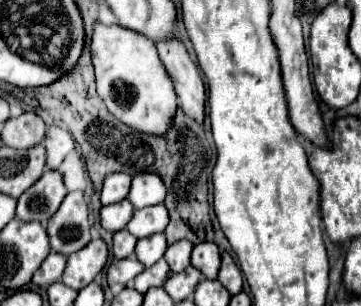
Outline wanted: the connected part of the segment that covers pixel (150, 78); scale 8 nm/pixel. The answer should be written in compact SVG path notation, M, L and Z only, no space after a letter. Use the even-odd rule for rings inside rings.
M96 23L92 35L92 63L96 69L96 91L100 99L106 103L108 111L138 133L148 135L164 135L172 125L172 111L178 105L178 97L174 85L158 57L156 43L148 37L130 31L120 25L102 25ZM124 81L132 91L132 101L120 105L114 99L114 83Z

